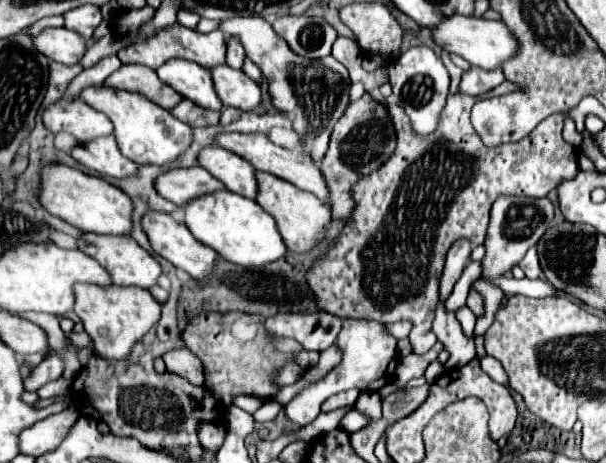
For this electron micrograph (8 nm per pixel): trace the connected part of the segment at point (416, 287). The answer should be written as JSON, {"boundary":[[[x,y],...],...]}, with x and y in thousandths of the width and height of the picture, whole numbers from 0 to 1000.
{"boundary":[[[616,194],[612,207],[616,216],[635,225],[655,285],[655,320],[649,337],[635,346],[629,367],[612,371],[583,397],[583,432],[589,432],[589,441],[583,445],[576,479],[546,523],[540,549],[513,570],[503,600],[523,648],[523,665],[536,674],[556,678],[563,687],[675,691],[682,700],[675,721],[682,760],[698,765],[721,739],[711,700],[724,648],[724,600],[738,536],[761,514],[774,518],[777,527],[797,527],[807,484],[807,454],[820,423],[840,419],[893,428],[916,410],[926,389],[946,384],[955,371],[952,320],[939,315],[926,294],[929,246],[903,251],[873,294],[856,307],[804,320],[774,259],[781,225],[804,207],[774,207],[761,199],[741,203],[721,281],[698,298],[678,281],[675,255],[662,229],[632,212],[625,194]]]}

